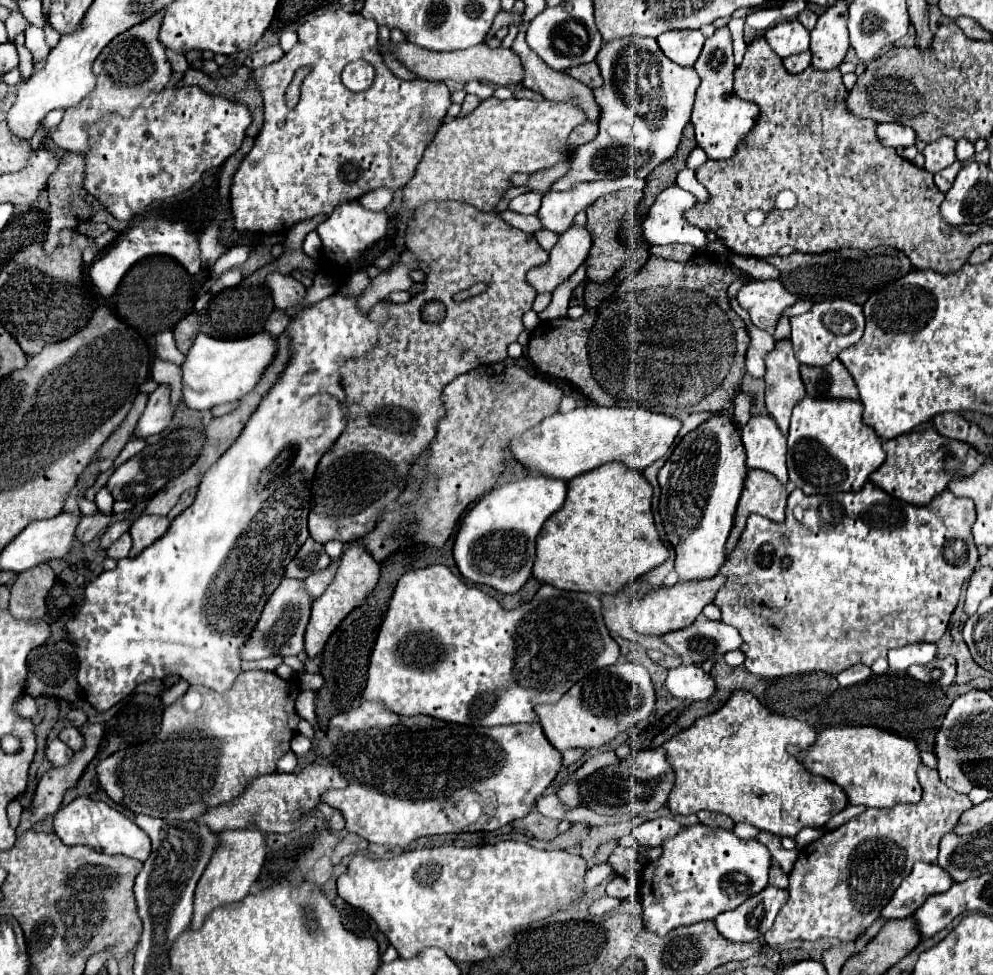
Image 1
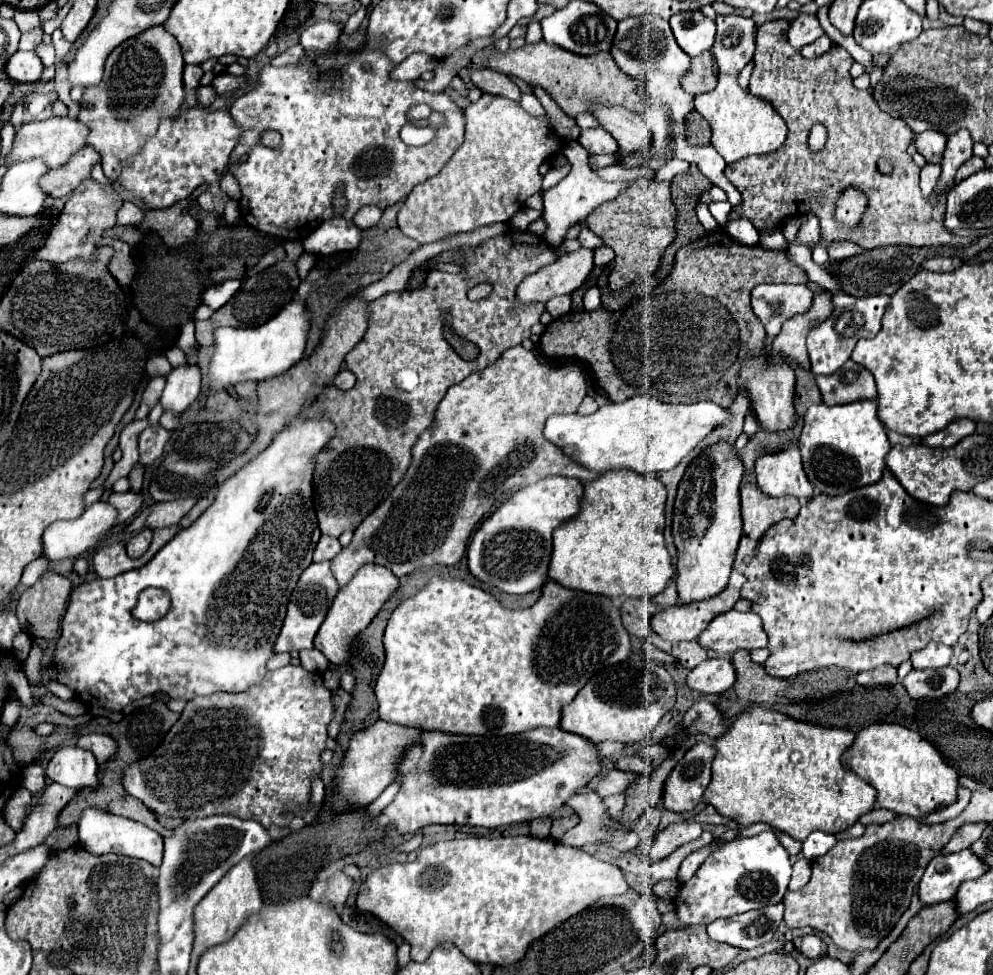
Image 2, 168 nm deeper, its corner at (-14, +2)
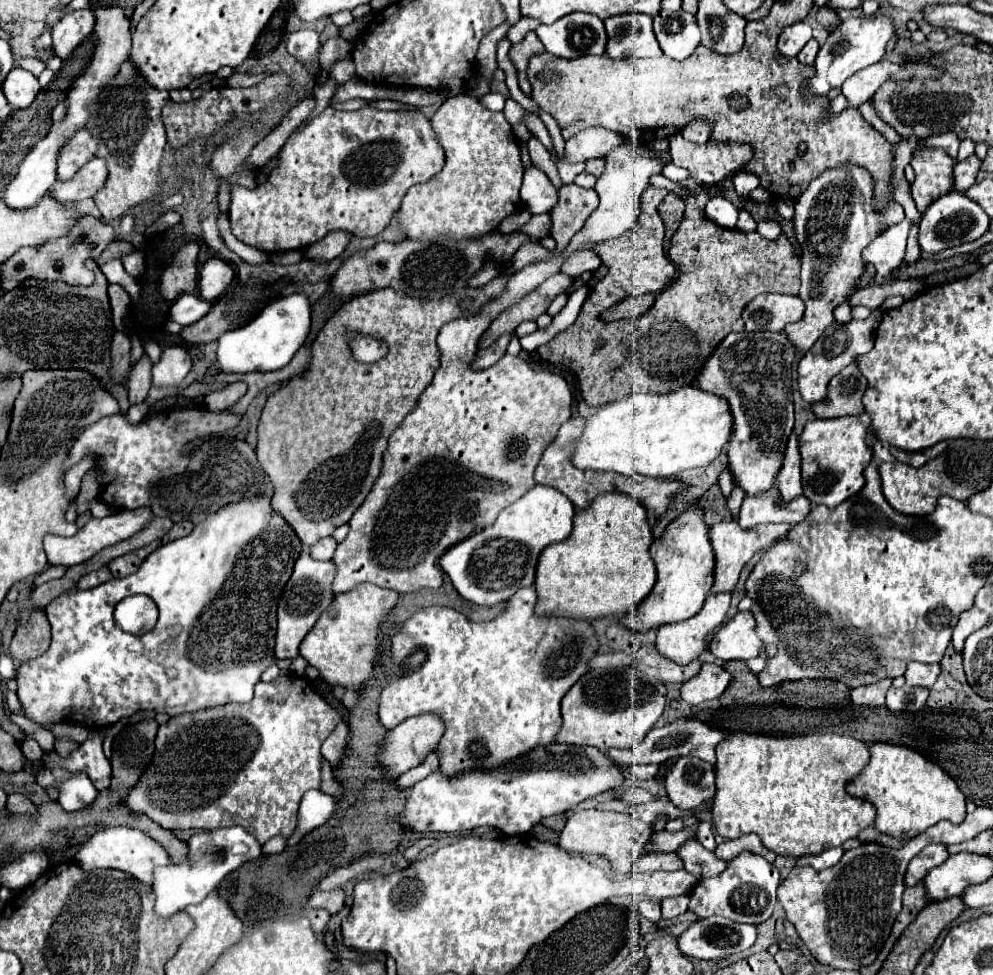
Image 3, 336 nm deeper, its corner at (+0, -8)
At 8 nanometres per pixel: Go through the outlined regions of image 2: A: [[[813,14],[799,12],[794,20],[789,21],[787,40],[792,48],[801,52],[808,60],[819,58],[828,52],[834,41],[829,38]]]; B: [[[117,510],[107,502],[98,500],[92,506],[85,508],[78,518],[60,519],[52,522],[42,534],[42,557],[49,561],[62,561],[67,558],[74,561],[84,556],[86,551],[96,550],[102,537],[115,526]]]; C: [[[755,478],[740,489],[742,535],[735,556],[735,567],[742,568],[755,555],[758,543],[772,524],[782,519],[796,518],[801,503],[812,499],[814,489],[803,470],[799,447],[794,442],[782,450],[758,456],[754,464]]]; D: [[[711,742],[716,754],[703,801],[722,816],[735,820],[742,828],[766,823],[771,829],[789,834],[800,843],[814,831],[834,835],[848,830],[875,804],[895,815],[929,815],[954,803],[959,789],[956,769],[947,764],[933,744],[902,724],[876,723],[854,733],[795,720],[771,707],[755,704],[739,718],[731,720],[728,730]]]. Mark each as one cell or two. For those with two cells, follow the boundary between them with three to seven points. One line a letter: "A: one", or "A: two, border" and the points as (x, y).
A: two, border (824, 35), (820, 35), (810, 43), (807, 43), (799, 51)
B: one
C: two, border (755, 480), (758, 487), (769, 496), (794, 496), (801, 502)
D: two, border (855, 733), (853, 740), (841, 754), (840, 763), (859, 775), (875, 790), (876, 803)

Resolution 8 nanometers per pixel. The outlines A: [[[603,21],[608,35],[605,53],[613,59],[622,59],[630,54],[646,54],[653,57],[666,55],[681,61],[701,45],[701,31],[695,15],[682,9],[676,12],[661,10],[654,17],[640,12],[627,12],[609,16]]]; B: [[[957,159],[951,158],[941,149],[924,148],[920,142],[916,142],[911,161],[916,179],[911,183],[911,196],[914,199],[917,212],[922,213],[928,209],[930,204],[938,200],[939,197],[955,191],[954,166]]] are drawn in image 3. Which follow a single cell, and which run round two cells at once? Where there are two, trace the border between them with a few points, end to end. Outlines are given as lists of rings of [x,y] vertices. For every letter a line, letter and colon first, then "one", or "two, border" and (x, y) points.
A: two, border (653, 17), (653, 34), (663, 54)
B: one

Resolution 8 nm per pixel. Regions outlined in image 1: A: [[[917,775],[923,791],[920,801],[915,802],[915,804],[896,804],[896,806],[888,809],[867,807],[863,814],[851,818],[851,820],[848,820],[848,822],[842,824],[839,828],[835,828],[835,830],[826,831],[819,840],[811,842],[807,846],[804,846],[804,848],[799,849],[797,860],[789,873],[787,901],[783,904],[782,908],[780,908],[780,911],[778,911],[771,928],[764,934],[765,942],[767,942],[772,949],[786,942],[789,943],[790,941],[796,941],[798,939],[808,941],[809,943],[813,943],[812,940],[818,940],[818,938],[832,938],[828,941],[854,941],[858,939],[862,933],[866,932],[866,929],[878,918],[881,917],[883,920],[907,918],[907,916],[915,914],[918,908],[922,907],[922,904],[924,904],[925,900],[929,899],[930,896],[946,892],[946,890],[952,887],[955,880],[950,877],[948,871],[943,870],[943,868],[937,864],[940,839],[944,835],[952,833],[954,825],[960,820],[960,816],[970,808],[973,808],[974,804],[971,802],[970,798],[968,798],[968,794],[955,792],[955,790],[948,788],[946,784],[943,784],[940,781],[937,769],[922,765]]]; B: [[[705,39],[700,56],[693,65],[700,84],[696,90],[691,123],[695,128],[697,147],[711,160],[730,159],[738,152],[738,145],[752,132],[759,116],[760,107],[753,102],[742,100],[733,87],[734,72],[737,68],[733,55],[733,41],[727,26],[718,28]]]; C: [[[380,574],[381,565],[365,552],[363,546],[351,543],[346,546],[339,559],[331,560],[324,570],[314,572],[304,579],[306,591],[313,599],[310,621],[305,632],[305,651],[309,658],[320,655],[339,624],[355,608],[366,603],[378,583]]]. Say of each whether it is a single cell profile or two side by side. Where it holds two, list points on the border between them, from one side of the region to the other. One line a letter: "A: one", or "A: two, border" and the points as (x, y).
A: two, border (936, 863), (917, 861), (881, 910), (881, 916)
B: one
C: two, border (339, 559), (333, 580), (319, 596), (313, 599)

